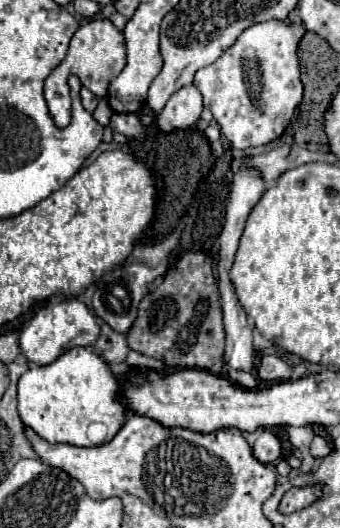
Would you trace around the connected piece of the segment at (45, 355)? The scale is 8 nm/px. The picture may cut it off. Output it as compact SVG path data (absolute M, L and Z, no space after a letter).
M65 299L61 303L47 305L37 311L37 315L29 321L29 325L23 329L19 345L23 355L37 365L49 365L57 357L61 357L65 351L73 347L91 347L99 339L101 327L95 321L95 315L89 311L89 307L79 299Z

